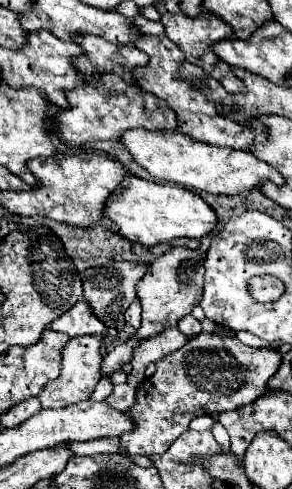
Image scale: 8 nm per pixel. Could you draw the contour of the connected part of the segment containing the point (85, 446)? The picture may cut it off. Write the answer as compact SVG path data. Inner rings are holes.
M93 439L93 441L73 441L69 443L75 455L95 455L95 453L121 453L119 439Z

